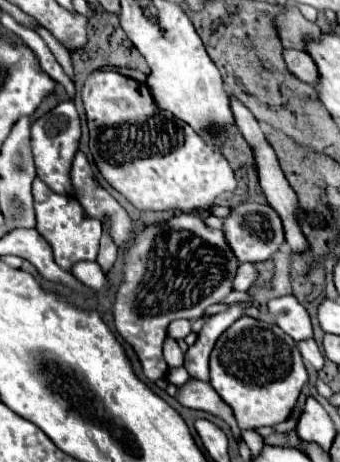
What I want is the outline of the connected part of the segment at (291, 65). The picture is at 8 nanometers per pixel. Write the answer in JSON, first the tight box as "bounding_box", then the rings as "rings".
{"bounding_box":[283,49,319,85],"rings":[[[285,49],[283,51],[283,59],[287,69],[303,83],[315,85],[315,81],[319,79],[319,73],[315,69],[315,63],[311,63],[311,57],[307,57],[305,51],[297,51],[297,49]]]}

